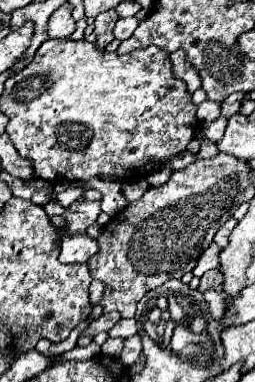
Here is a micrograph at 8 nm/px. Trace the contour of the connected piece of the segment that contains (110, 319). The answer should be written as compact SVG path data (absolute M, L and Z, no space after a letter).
M103 313L101 317L97 317L97 319L87 327L85 333L89 333L89 335L97 335L97 333L101 333L101 331L109 331L119 319L121 319L119 313Z

